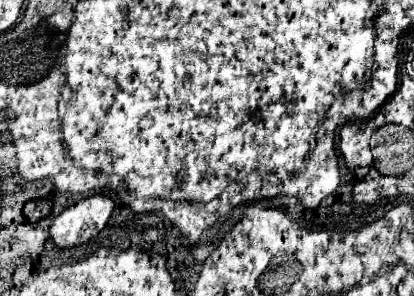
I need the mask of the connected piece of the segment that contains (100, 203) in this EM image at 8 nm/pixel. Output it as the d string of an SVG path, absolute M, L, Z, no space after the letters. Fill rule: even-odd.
M92 195L62 211L52 227L50 235L60 249L82 245L96 237L108 223L114 211L114 199L108 195Z

